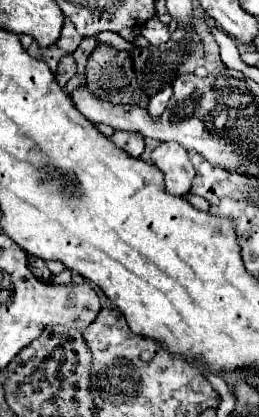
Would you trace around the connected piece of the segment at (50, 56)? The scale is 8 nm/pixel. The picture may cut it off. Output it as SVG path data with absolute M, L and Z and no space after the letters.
M50 45L48 49L44 49L44 53L42 53L42 59L48 63L48 67L54 71L56 69L56 65L58 65L58 59L64 55L64 51L60 51L56 45Z

